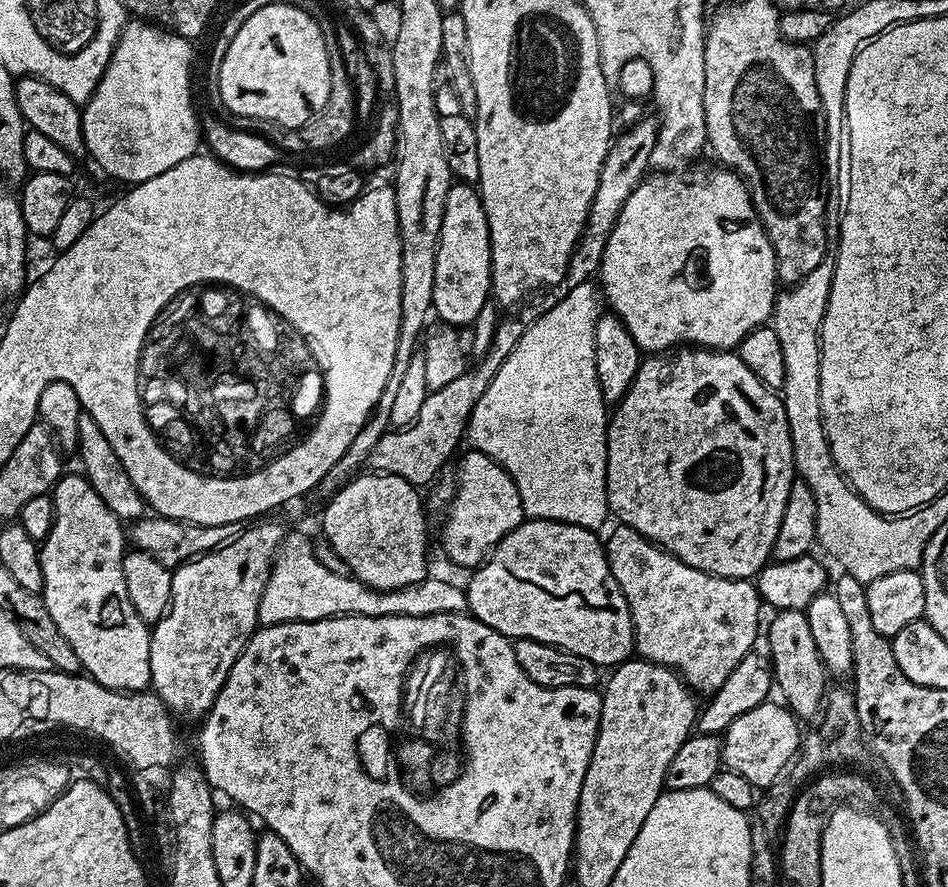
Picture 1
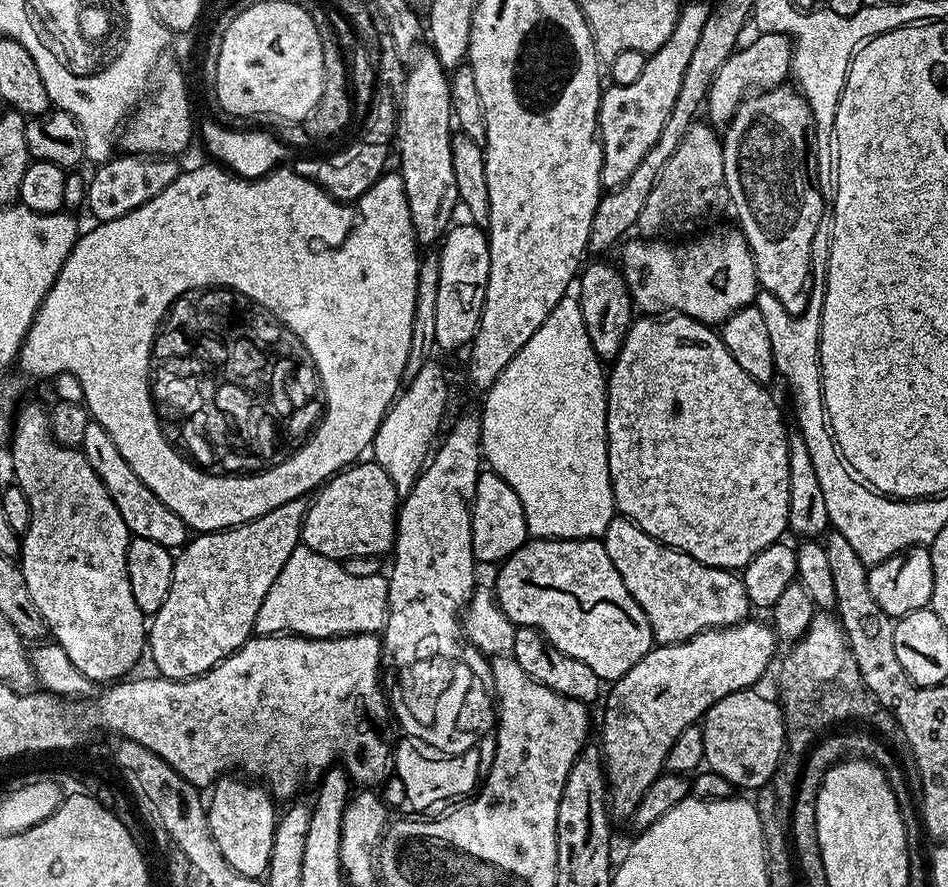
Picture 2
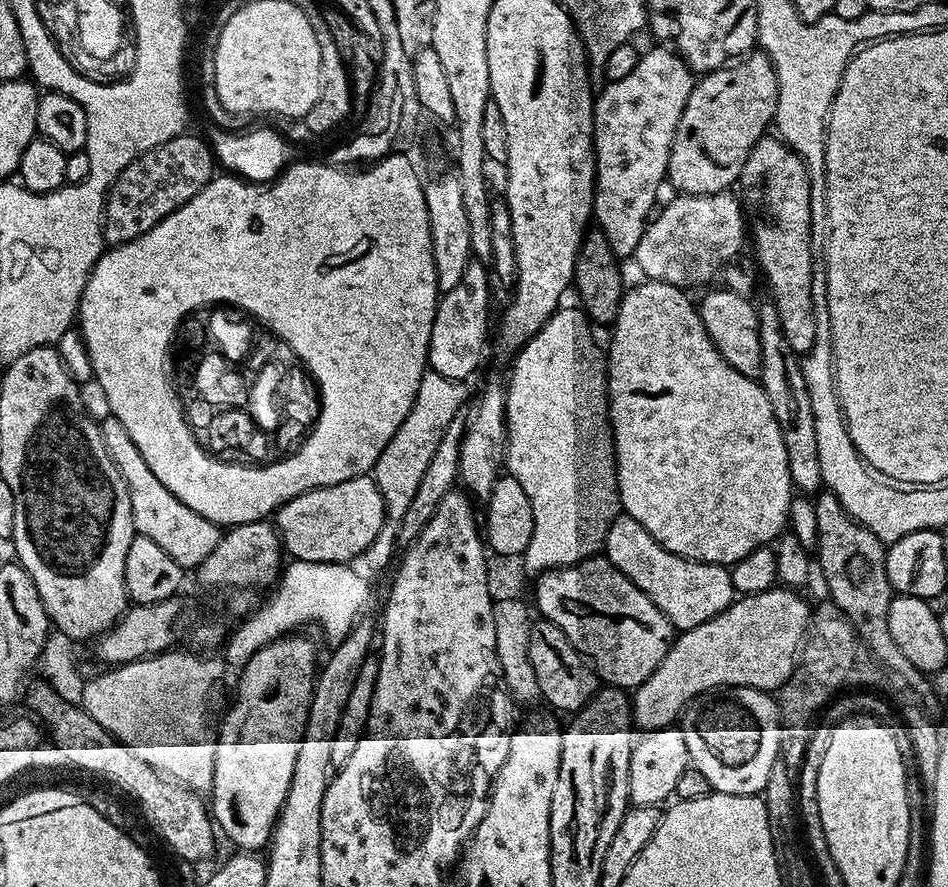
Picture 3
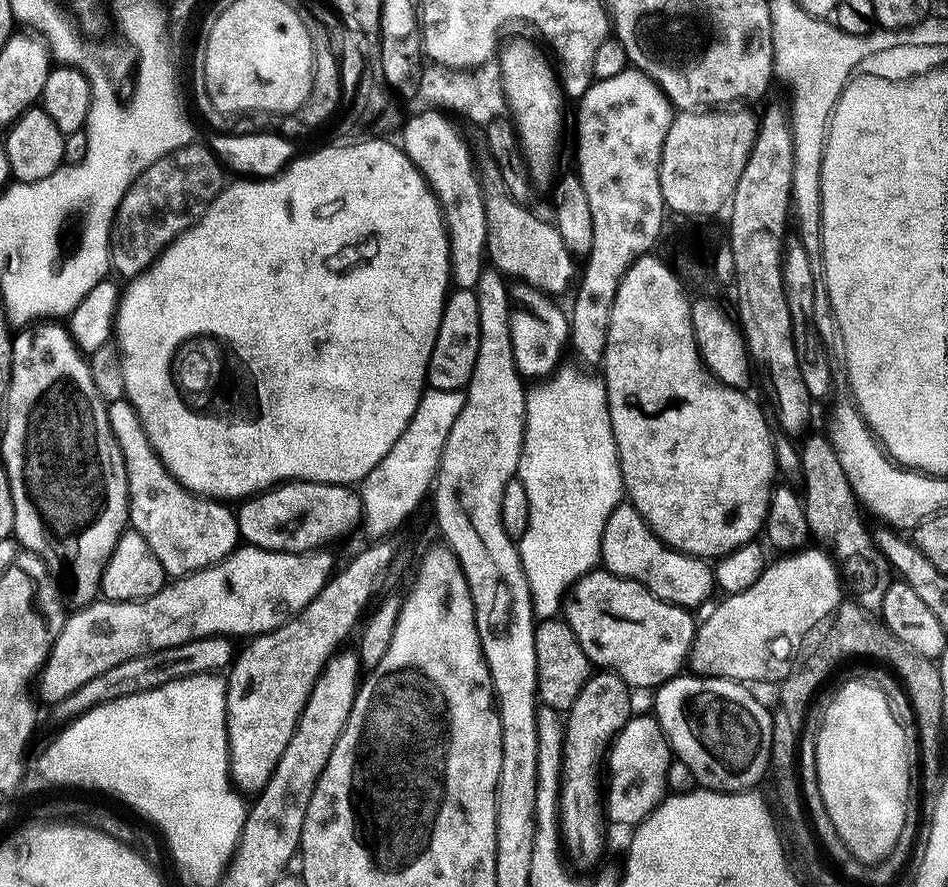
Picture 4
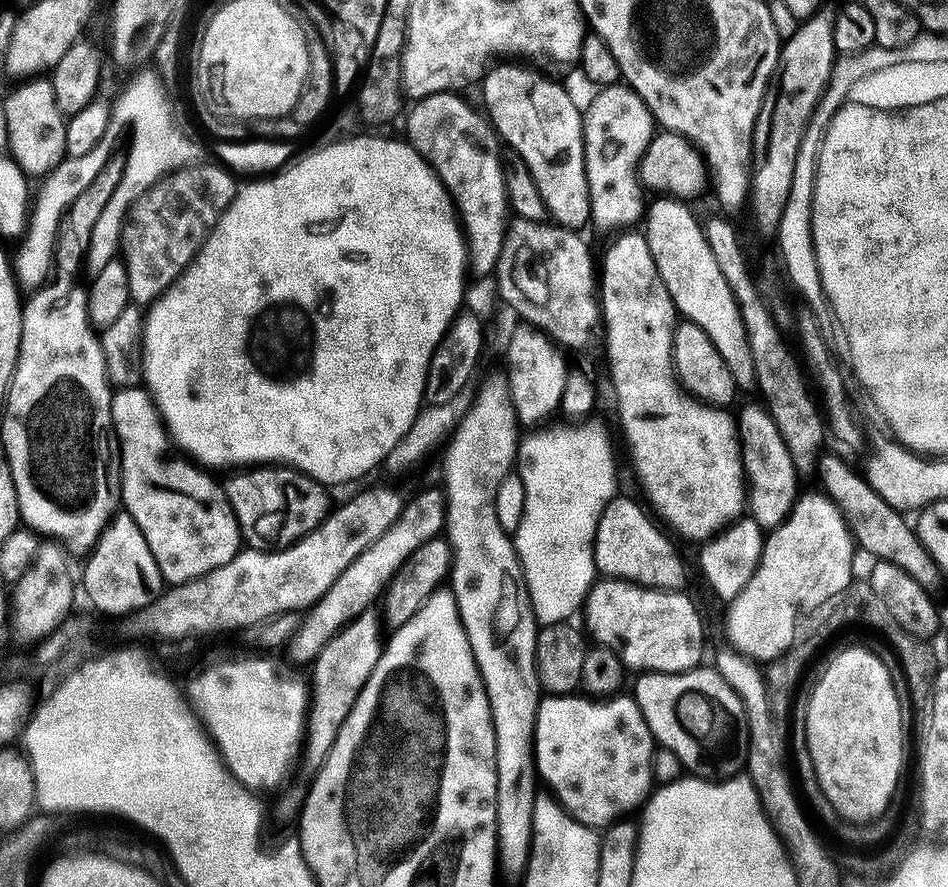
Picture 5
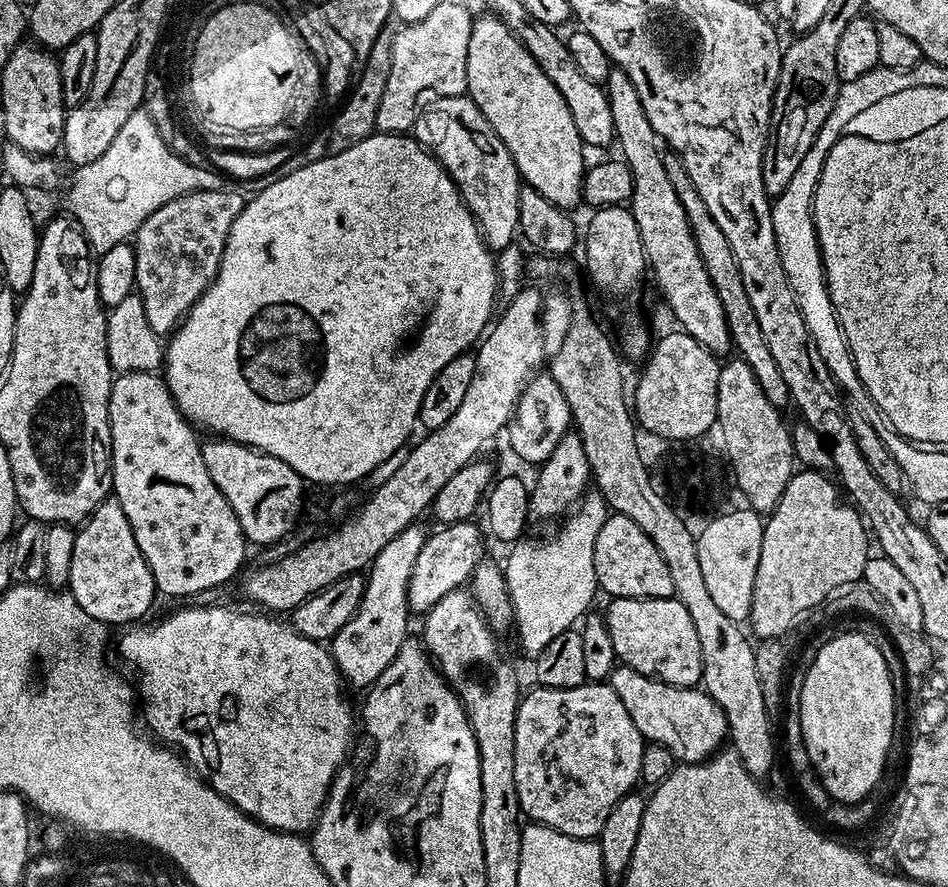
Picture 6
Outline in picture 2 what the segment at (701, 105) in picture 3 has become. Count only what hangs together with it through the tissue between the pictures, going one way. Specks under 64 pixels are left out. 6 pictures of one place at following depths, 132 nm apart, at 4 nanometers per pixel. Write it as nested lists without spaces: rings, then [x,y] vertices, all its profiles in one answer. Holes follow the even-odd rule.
[[[759,33],[748,46],[739,47],[719,68],[710,86],[706,99],[709,121],[716,126],[727,125],[737,107],[748,95],[781,87],[791,75],[794,42],[787,34]]]

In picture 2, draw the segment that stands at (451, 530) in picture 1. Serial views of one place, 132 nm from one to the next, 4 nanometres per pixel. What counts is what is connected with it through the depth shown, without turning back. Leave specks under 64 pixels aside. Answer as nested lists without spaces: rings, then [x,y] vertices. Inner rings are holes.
[[[491,470],[481,471],[476,483],[476,497],[472,500],[472,552],[481,565],[499,565],[501,562],[514,555],[516,551],[528,543],[528,527],[526,526],[526,514],[522,502],[516,491],[505,482],[500,475]]]

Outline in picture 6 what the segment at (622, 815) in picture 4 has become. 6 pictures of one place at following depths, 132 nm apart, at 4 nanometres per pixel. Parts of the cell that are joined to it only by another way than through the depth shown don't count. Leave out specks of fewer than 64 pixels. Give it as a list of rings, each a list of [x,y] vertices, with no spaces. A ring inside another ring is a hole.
[[[585,682],[573,688],[545,688],[533,687],[533,692],[525,691],[519,704],[516,705],[516,729],[514,730],[514,786],[518,790],[518,802],[521,813],[533,824],[546,824],[556,828],[562,834],[575,836],[577,840],[591,840],[599,837],[600,831],[614,810],[615,804],[623,796],[631,793],[640,784],[640,771],[642,770],[642,750],[645,746],[644,735],[634,726],[626,706],[614,694],[611,683]]]

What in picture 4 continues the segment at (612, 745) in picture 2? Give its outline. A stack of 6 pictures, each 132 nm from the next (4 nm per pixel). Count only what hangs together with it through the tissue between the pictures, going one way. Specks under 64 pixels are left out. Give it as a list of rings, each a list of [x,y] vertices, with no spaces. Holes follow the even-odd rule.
[[[816,546],[805,547],[801,551],[797,551],[793,554],[784,554],[765,567],[764,573],[758,578],[758,582],[754,582],[754,586],[750,586],[746,590],[741,592],[734,592],[723,597],[724,601],[709,614],[703,621],[699,621],[696,637],[692,639],[692,651],[688,653],[688,659],[686,661],[687,667],[691,669],[697,676],[723,676],[725,680],[739,680],[741,682],[753,682],[752,680],[773,680],[773,682],[779,682],[792,671],[792,665],[794,663],[794,657],[797,652],[800,651],[800,644],[804,640],[805,634],[813,623],[822,618],[826,618],[839,606],[842,602],[842,585],[840,582],[840,573],[836,571],[836,565],[827,551],[812,548]]]

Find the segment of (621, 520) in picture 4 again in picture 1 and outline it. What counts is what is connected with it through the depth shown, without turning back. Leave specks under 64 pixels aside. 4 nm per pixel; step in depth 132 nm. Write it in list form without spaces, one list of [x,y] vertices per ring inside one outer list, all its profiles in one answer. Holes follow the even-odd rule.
[[[616,526],[612,537],[606,540],[606,551],[610,570],[630,606],[636,635],[635,655],[679,672],[680,679],[693,693],[711,694],[718,691],[722,682],[730,678],[730,670],[734,670],[744,655],[752,651],[755,630],[758,628],[758,610],[762,603],[755,583],[751,579],[731,580],[698,570],[671,552],[665,552],[660,545],[653,544],[634,529],[623,526]]]

